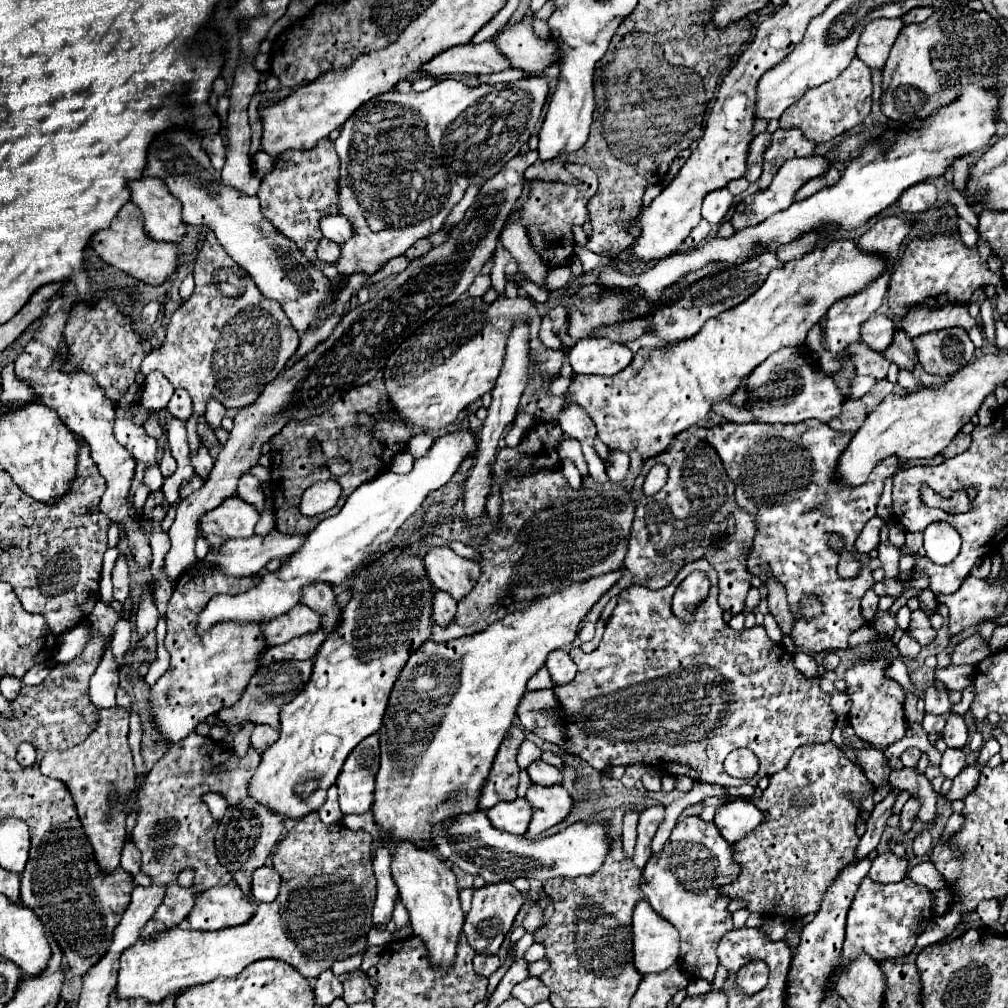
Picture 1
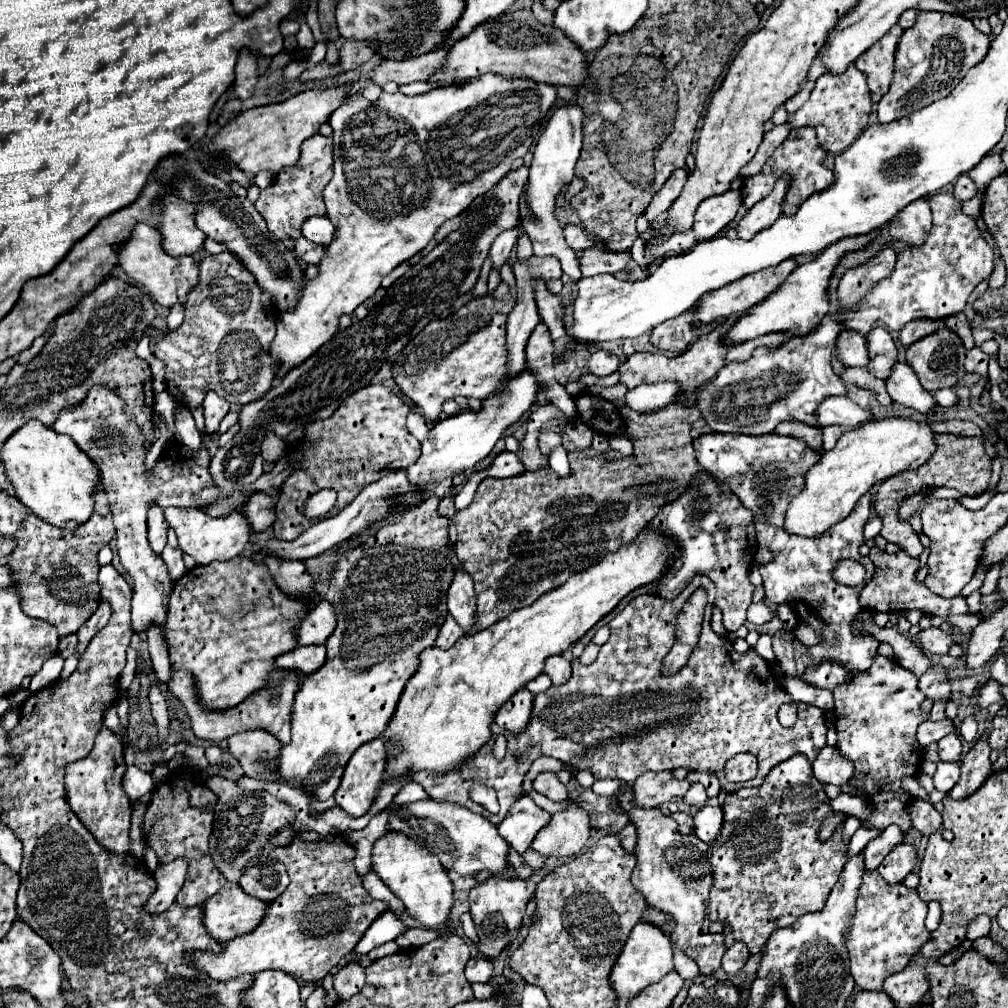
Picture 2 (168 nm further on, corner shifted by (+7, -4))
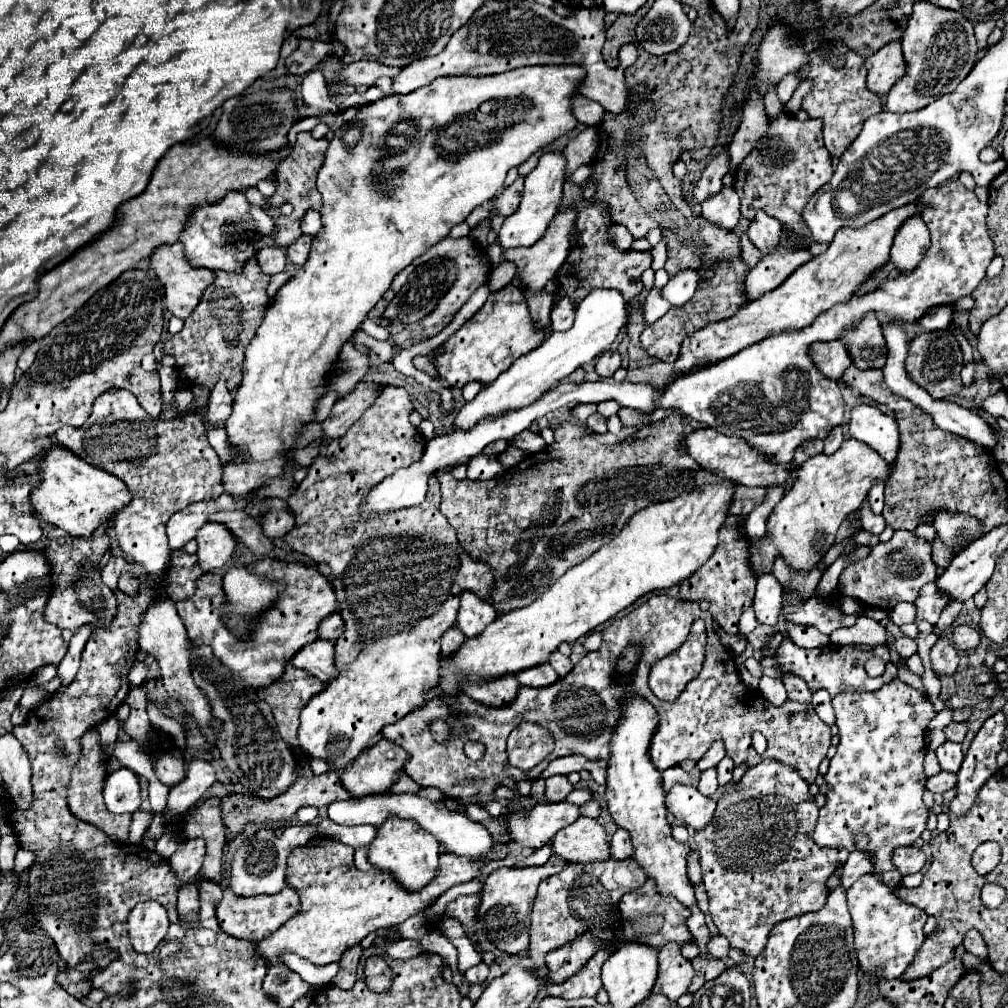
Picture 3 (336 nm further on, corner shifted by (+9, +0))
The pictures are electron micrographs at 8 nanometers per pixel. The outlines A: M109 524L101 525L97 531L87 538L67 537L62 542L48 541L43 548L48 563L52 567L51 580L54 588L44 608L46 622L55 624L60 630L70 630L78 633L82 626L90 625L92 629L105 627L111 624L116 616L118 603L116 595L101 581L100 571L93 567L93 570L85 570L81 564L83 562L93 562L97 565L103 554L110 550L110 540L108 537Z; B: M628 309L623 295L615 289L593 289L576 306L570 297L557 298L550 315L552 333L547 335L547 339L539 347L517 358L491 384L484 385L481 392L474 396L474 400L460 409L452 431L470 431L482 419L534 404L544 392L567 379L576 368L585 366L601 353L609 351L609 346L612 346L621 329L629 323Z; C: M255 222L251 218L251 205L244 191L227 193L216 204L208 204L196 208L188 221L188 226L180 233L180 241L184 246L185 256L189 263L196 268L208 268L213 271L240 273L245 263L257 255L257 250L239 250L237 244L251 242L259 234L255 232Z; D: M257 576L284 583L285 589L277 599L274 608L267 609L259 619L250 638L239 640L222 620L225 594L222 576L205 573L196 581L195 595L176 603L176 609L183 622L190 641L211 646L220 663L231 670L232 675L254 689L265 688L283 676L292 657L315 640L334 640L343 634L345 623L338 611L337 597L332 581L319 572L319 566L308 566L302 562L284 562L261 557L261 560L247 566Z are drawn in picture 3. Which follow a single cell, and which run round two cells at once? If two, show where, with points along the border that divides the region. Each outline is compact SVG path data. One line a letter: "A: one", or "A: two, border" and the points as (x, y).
A: one
B: two, border (575, 306), (574, 320), (571, 326), (565, 331), (552, 331)
C: one
D: two, border (337, 611), (333, 611), (320, 622), (317, 631), (319, 638)

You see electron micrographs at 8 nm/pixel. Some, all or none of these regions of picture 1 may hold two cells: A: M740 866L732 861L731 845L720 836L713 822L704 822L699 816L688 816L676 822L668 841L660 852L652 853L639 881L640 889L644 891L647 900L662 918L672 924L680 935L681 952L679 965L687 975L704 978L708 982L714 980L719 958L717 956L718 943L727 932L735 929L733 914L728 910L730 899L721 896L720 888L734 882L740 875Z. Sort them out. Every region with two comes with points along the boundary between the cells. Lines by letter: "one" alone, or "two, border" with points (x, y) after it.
A: one

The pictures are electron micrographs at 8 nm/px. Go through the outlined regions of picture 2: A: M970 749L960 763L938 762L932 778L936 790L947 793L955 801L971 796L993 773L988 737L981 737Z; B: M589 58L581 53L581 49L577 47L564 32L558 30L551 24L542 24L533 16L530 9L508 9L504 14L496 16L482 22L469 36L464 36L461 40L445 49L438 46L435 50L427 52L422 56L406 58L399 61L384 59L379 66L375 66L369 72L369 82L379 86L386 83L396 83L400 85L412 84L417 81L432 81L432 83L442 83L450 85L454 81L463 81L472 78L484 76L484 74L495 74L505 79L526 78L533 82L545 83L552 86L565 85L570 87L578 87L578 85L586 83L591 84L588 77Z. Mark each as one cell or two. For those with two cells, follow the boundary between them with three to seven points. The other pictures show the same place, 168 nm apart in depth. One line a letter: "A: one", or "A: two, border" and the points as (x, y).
A: two, border (960, 763), (958, 780), (947, 793)
B: two, border (448, 49), (444, 65), (428, 79)

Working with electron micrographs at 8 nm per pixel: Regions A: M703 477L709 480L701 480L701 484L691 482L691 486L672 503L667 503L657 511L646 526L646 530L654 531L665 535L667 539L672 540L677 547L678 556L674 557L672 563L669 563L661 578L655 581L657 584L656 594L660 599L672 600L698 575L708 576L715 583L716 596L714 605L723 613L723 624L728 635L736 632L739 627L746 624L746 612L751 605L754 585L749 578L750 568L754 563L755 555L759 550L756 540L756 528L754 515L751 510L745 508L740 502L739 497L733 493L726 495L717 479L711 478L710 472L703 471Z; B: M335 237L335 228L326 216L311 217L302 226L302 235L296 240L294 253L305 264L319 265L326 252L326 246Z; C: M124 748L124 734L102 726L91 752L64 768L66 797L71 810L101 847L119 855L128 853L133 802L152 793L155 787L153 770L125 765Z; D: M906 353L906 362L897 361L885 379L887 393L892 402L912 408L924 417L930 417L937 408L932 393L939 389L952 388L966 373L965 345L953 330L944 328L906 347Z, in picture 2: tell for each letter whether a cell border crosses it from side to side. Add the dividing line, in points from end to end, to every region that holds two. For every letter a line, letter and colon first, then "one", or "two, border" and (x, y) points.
A: one
B: two, border (302, 234), (304, 237), (325, 247)
C: two, border (127, 766), (122, 776), (122, 788), (132, 802)
D: two, border (906, 362), (918, 381), (931, 393)

